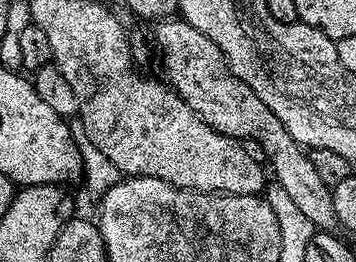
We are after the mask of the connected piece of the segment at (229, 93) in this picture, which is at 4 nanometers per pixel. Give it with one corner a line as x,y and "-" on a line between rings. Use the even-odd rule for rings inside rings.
169,17
157,22
156,47
160,50
160,59
164,62
164,75
169,87
182,97
190,109
210,129
222,133
237,141
249,139
262,145
264,163
270,168
270,175
276,178
278,186
284,190
284,195
291,207
301,212
310,221
316,231
329,233
337,230
338,224
334,213
334,197
332,188
318,177
314,170
314,161
310,161
308,151
300,146
294,137
290,137
290,129
266,109
266,104
232,72
222,49
206,37
206,33
198,33
194,25
179,17

